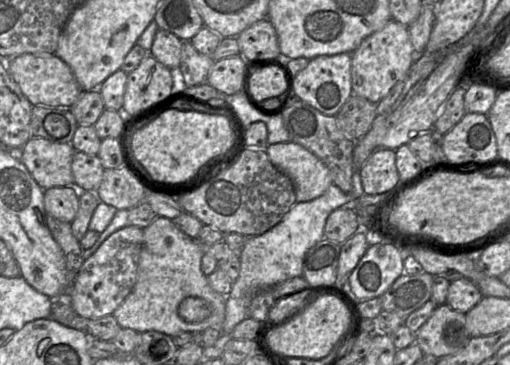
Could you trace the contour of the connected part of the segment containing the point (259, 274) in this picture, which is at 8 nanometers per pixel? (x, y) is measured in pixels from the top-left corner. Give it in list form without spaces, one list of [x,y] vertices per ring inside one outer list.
[[[359,171],[352,176],[352,193],[344,193],[337,185],[331,184],[321,196],[306,202],[296,202],[278,224],[267,232],[246,237],[240,252],[240,274],[233,282],[226,296],[225,319],[221,334],[230,334],[233,328],[249,317],[249,306],[254,295],[263,288],[300,277],[306,253],[324,238],[324,227],[328,216],[340,207],[348,207],[364,194]]]

